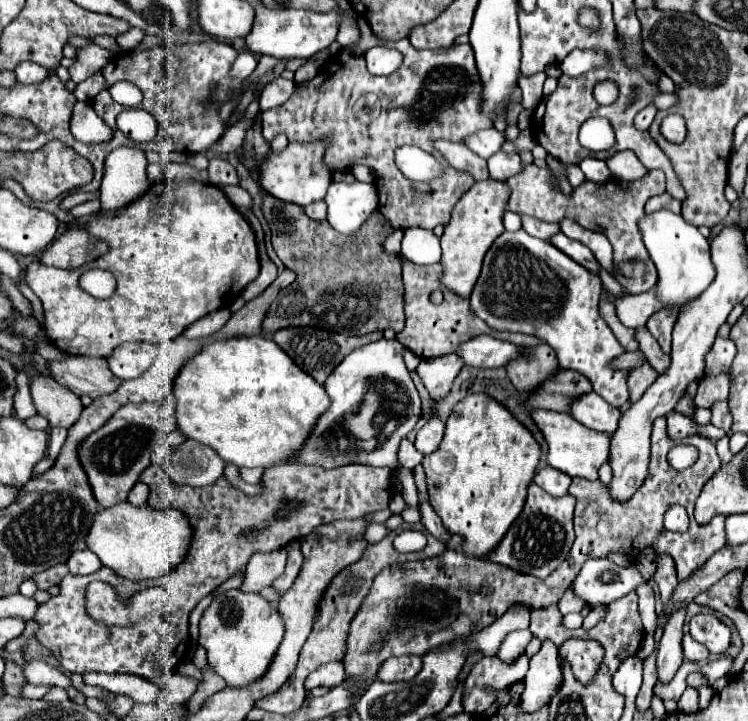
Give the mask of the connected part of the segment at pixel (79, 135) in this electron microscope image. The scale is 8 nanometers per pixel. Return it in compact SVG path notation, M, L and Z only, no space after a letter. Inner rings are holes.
M82 101L74 105L70 129L72 129L72 135L82 143L100 143L112 137L112 131L94 113L90 103L82 103Z

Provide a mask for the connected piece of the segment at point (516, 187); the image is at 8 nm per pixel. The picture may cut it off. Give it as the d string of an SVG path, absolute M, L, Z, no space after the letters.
M532 163L506 183L510 187L510 199L508 199L510 211L532 215L550 223L558 223L560 219L568 217L590 231L604 233L614 247L614 277L628 291L628 295L648 291L652 289L652 285L656 285L658 273L656 267L652 265L652 259L648 257L648 251L644 249L638 231L638 219L644 215L646 201L652 195L660 195L666 191L664 171L660 169L648 171L648 175L638 181L618 181L618 179L610 179L604 183L584 181L582 185L572 189L572 195L564 195L560 187L552 183L550 169L548 167L540 169Z

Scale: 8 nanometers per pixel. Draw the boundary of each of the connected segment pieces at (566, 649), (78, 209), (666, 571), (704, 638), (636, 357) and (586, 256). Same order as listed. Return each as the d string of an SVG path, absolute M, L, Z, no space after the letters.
M570 637L560 645L562 661L568 661L574 677L588 685L592 677L596 677L596 669L600 667L600 659L604 659L604 647L592 639L576 639Z
M94 199L94 201L86 201L86 203L80 203L80 205L72 207L72 209L68 211L68 215L74 217L74 219L80 219L80 217L92 215L92 213L96 213L96 211L100 211L100 201L98 201L98 199Z
M666 555L658 557L658 569L656 569L652 581L658 585L660 599L662 599L662 605L666 609L666 605L670 603L670 597L672 597L672 593L676 589L676 583L678 583L674 561L670 557L666 557Z
M700 613L690 619L690 635L706 645L710 653L720 655L730 645L730 629L712 613Z
M636 351L636 353L622 353L620 357L616 357L616 361L612 361L612 367L614 369L630 369L634 365L640 365L644 363L646 357L642 355L642 351Z
M556 233L552 239L550 239L550 243L556 247L556 249L560 249L562 253L566 253L568 257L572 257L576 263L580 263L582 267L586 267L588 271L592 271L592 273L598 273L598 261L596 261L596 257L592 255L592 251L584 245L584 243L580 243L580 241L574 241L574 239L568 239L564 233Z

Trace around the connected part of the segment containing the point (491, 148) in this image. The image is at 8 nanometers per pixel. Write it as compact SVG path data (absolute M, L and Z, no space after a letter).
M484 129L484 131L478 131L476 135L468 137L466 147L472 149L482 159L488 159L502 147L504 141L506 141L504 133L498 133L496 129Z

